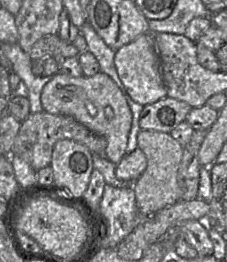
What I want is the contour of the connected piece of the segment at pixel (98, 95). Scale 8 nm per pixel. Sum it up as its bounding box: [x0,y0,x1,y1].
[41,72,132,165]

